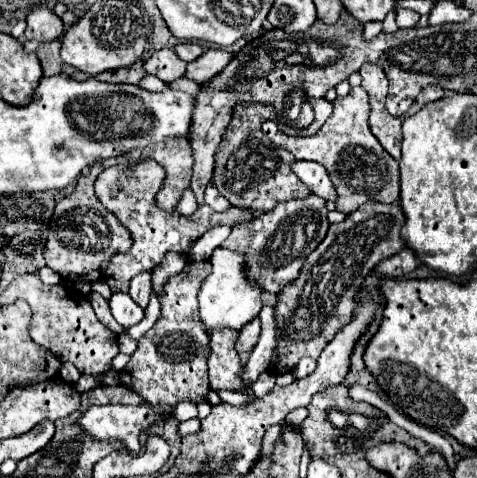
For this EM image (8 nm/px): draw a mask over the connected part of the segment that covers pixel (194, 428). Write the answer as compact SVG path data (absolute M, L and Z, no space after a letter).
M192 418L192 420L186 420L178 426L178 432L180 432L180 438L186 438L188 434L196 434L200 430L200 420L198 418Z

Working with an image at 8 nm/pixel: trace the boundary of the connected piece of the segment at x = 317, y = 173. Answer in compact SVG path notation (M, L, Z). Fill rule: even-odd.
M294 162L292 170L300 180L312 190L312 194L322 196L324 200L336 200L336 188L328 176L328 170L316 162Z

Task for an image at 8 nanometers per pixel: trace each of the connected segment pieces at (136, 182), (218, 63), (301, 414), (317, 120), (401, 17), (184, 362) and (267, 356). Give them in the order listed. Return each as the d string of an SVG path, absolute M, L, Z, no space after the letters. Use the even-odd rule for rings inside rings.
M146 160L138 166L134 166L132 170L124 170L124 166L106 168L96 178L98 200L104 204L104 208L108 208L120 220L122 226L128 228L132 242L134 242L130 252L112 256L112 260L104 272L104 280L108 282L112 292L128 292L128 284L130 284L132 276L158 266L166 258L168 252L184 254L184 250L190 248L190 244L194 240L198 240L200 236L204 236L210 228L222 226L222 224L234 228L236 224L248 224L248 220L254 220L260 214L260 212L252 214L244 208L232 208L232 206L224 212L216 212L216 210L208 208L206 204L200 206L192 216L180 216L178 212L158 210L154 206L154 196L160 190L162 180L164 180L164 170L154 160Z
M206 50L200 58L188 64L186 78L192 78L196 82L208 82L212 80L212 76L216 76L216 72L220 72L220 68L224 68L224 64L228 64L228 60L232 60L232 54L226 50Z
M299 407L299 408L292 410L292 412L290 412L286 416L285 423L292 427L298 428L307 416L308 416L307 408Z
M312 98L308 102L310 102L312 110L314 110L314 120L309 127L298 130L290 128L285 123L277 122L279 130L290 135L311 136L315 134L324 124L326 118L332 114L332 102L328 102L326 98Z
M398 8L396 10L396 24L398 28L412 28L416 26L420 20L420 14L414 10L406 10L406 8Z
M188 260L184 270L170 278L160 296L162 314L156 324L138 340L138 348L126 364L126 376L120 376L120 382L130 390L138 392L144 403L141 405L108 404L92 406L78 420L80 430L92 440L119 439L128 452L140 450L140 434L146 432L158 420L164 420L168 412L174 412L178 402L200 404L206 402L208 386L208 344L210 334L204 332L198 314L198 292L200 284L206 280L212 270L210 262L192 262Z
M266 304L262 306L258 314L262 322L262 334L258 344L254 346L250 360L244 368L244 382L254 384L262 372L270 368L272 354L276 350L276 340L278 340L278 328L276 328L276 304Z

